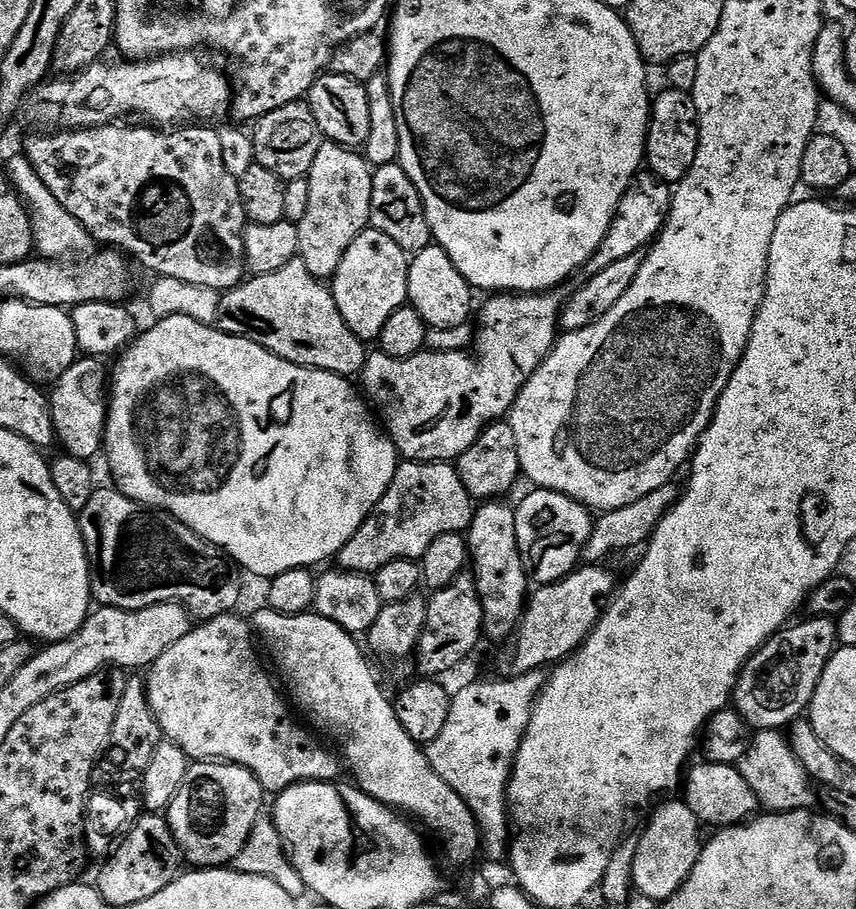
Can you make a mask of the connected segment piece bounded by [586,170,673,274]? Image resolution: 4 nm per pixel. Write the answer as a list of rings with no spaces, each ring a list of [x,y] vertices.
[[[641,170],[636,173],[632,184],[622,194],[622,202],[618,202],[618,210],[614,214],[614,222],[602,242],[602,246],[592,255],[586,268],[589,273],[601,272],[610,266],[610,262],[619,262],[621,258],[630,258],[630,254],[644,252],[659,236],[668,220],[668,211],[672,209],[673,189],[663,180],[653,176],[651,171]]]

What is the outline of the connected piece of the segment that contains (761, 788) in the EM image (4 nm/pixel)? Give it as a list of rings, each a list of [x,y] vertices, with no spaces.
[[[760,730],[753,735],[746,754],[739,765],[742,778],[746,778],[750,790],[754,790],[757,801],[764,804],[769,813],[799,812],[813,807],[817,789],[802,762],[788,745],[787,735],[780,730]]]

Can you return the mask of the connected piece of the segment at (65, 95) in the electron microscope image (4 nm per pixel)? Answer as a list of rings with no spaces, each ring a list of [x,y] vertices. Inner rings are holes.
[[[204,50],[166,52],[146,60],[124,58],[121,64],[107,64],[107,59],[101,58],[72,76],[57,75],[37,84],[24,97],[19,115],[32,130],[97,128],[119,121],[127,112],[149,116],[156,126],[212,122],[215,116],[229,111],[232,88],[216,73],[207,55],[211,56]]]

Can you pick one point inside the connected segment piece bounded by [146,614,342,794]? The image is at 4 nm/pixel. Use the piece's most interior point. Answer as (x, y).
(211, 697)

